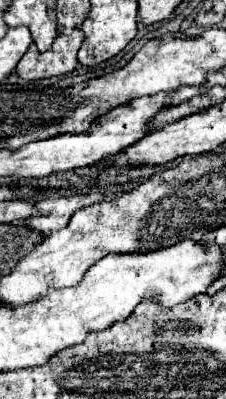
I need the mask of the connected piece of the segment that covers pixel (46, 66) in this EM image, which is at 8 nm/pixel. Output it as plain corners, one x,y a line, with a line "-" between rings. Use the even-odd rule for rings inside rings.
74,28
70,36
58,34
52,48
46,52
38,52
34,44
26,50
22,60
16,66
16,72
24,80
40,80
40,78
52,78
60,74
68,74
78,64
78,48
82,46
84,36
80,28

